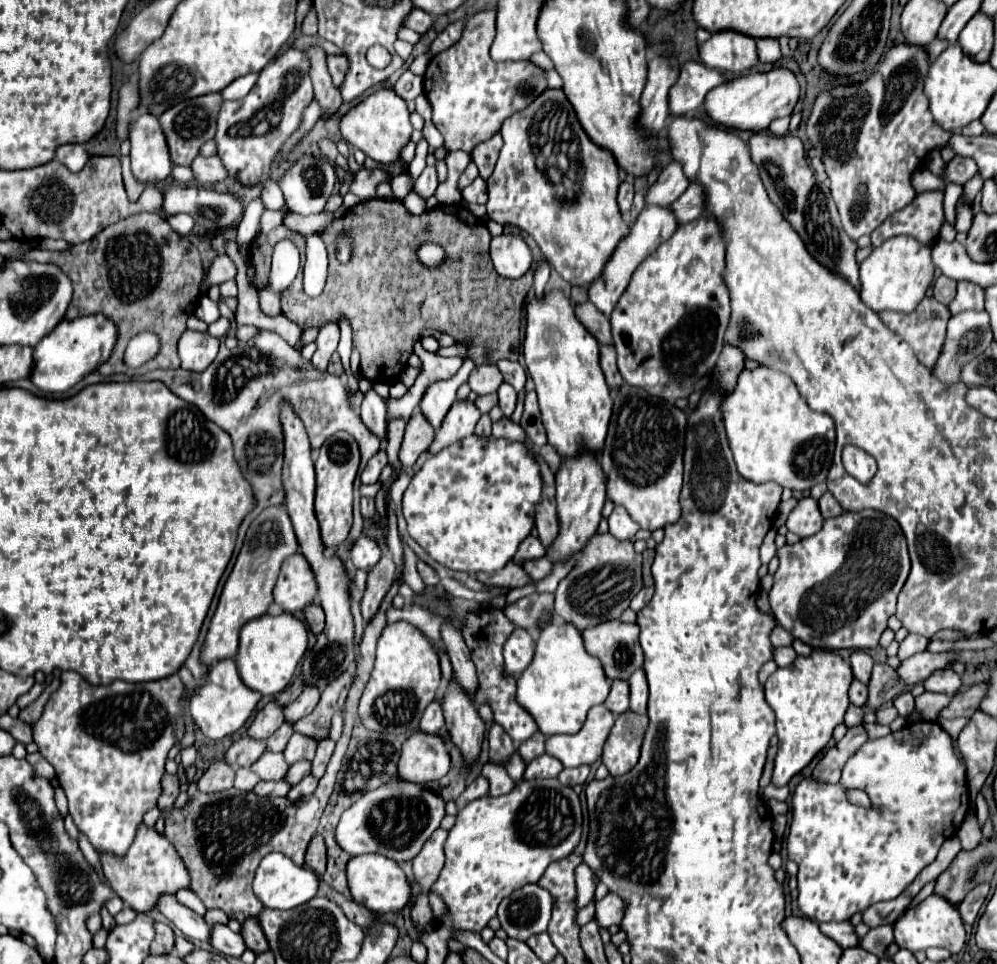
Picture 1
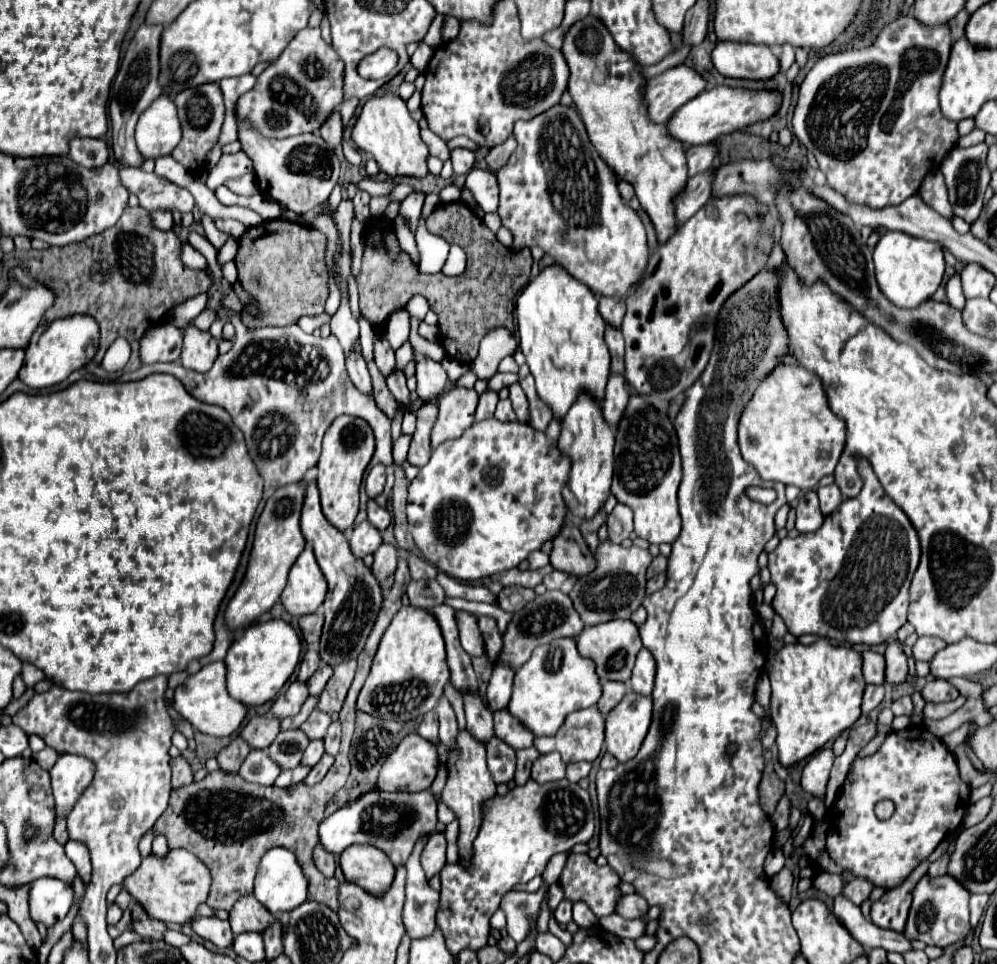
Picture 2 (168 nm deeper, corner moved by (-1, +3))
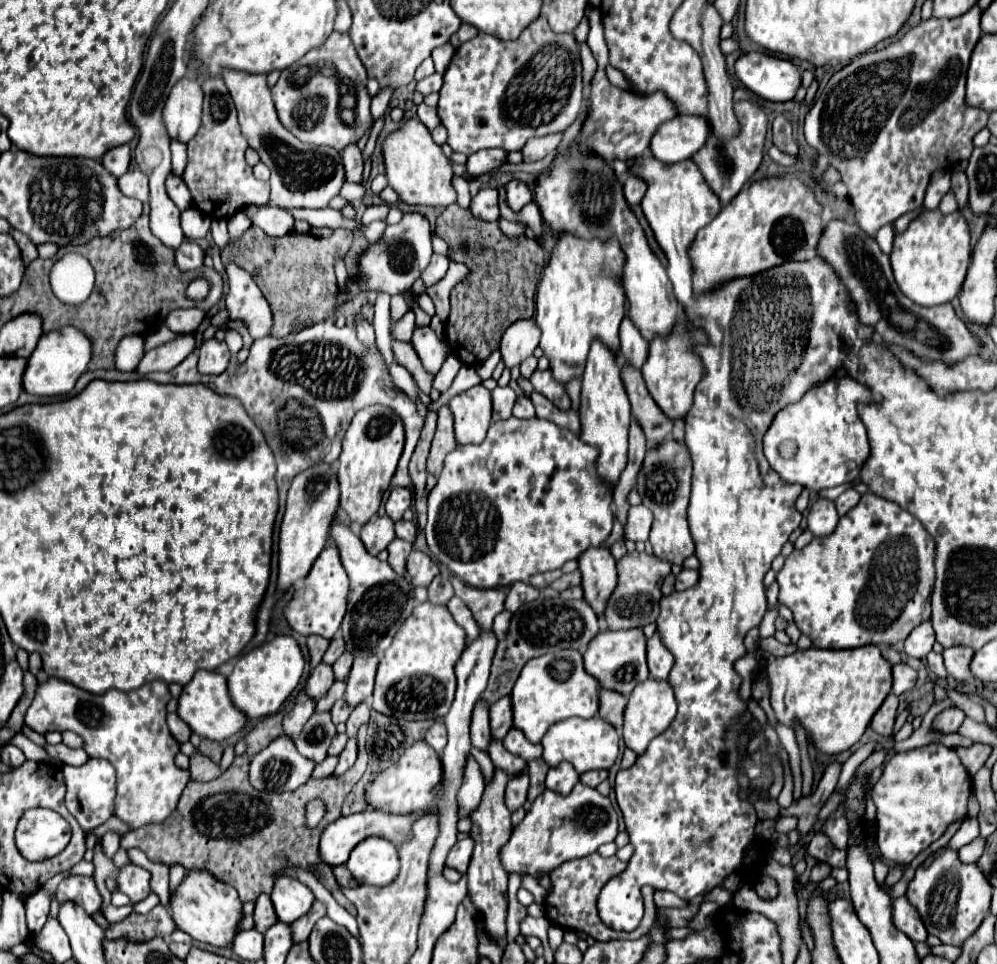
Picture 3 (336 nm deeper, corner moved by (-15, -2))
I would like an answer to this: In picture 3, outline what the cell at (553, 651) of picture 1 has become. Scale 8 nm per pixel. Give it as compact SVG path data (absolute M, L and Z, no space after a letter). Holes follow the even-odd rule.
M564 649L534 657L524 665L510 693L514 727L522 729L532 743L540 743L548 727L558 721L564 721L568 717L584 717L584 719L594 717L600 707L598 693L600 683L590 673L586 673L580 651Z

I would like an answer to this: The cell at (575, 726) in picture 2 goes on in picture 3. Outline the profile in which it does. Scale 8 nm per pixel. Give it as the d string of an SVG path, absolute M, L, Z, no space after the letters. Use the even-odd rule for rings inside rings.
M570 717L548 729L548 733L542 739L544 747L542 759L550 763L550 767L556 767L560 761L570 761L578 773L590 769L610 769L618 757L618 741L620 737L616 729L602 717L592 717L592 719Z

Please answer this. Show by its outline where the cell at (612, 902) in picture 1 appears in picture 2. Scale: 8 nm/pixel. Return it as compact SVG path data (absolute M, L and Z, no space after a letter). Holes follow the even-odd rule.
M626 894L618 902L618 914L622 918L642 918L648 914L648 902L640 894Z

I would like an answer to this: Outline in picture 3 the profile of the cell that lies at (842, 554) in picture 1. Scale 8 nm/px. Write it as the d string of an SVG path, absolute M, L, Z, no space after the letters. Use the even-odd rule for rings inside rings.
M866 493L866 495L862 495L860 503L852 511L848 511L848 515L844 515L840 519L836 531L832 535L814 537L804 549L794 549L786 557L782 571L776 575L776 581L780 585L778 603L784 603L790 607L790 611L794 613L794 623L798 625L798 629L804 635L808 635L812 639L814 647L820 647L820 649L856 649L856 647L864 647L864 645L878 645L878 647L896 645L900 641L904 641L914 627L918 627L920 623L930 619L930 595L932 595L932 587L934 587L934 557L936 557L936 543L934 543L932 535L924 529L924 525L914 515L904 511L898 503L892 503L892 501L886 501L886 499L876 497L872 493Z

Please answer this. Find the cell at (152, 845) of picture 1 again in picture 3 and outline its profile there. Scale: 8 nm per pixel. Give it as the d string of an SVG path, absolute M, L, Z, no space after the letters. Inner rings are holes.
M190 869L186 873L182 883L170 893L170 911L178 929L188 933L194 941L212 947L230 947L236 925L242 919L242 903L236 889L204 869Z

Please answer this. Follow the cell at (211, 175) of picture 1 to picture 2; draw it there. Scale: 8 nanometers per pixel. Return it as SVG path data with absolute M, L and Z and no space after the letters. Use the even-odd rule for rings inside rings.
M242 150L236 154L222 154L218 164L214 168L210 168L206 186L214 192L228 178L238 178L238 176L248 174L248 172L252 172L252 162L250 162L248 154L244 154Z

